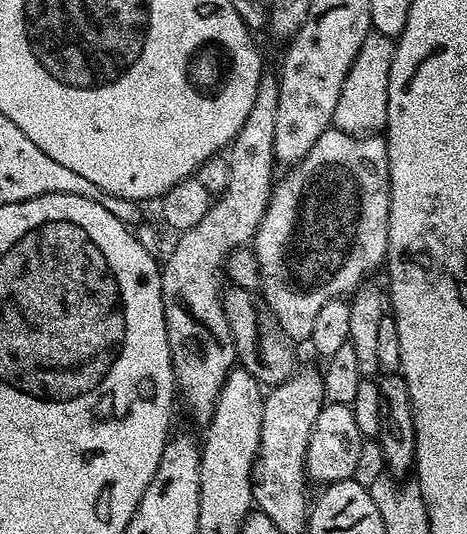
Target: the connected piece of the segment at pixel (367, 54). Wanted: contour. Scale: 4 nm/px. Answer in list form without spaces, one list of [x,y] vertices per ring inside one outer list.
[[[374,32],[368,34],[354,58],[353,68],[342,84],[340,99],[334,108],[334,129],[365,136],[382,131],[388,116],[389,69],[392,67],[394,41]]]

